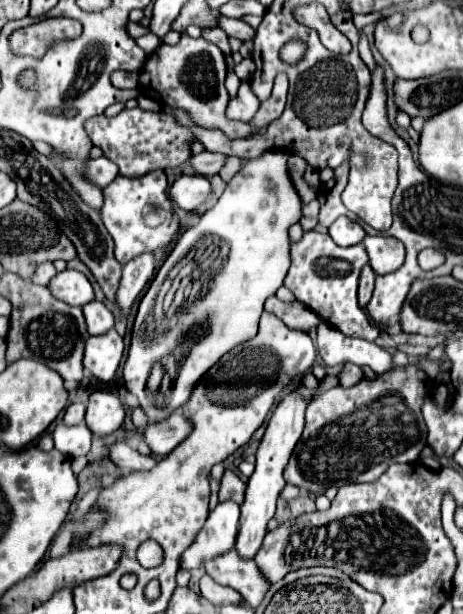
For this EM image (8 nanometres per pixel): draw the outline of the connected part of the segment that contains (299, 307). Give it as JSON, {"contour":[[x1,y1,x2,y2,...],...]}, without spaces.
{"contour":[[270,297,266,301,266,307,264,307,268,313,276,315,278,319,284,321,284,325,288,325,290,329,300,329,300,331,310,331,310,329,316,329,318,323,320,323,320,317,310,311,308,307,304,307,302,303,282,303,280,299,276,297]]}

